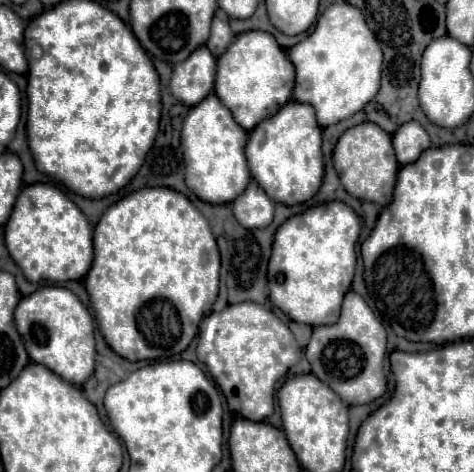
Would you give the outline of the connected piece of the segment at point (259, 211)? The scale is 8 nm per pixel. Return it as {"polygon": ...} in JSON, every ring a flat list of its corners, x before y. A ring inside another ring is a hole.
{"polygon":[[251,181,245,193,233,201,233,213,235,219,247,229,267,227,273,221,273,201,255,181]]}

